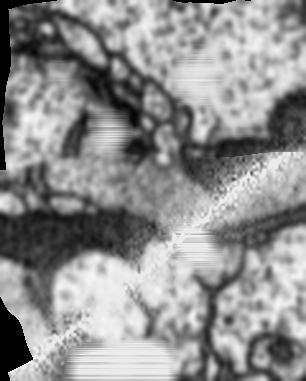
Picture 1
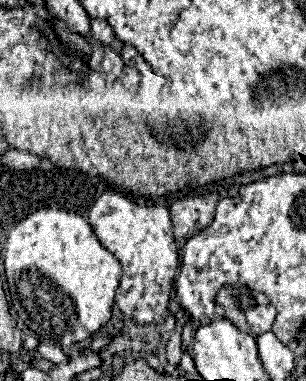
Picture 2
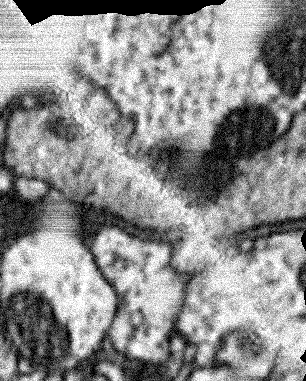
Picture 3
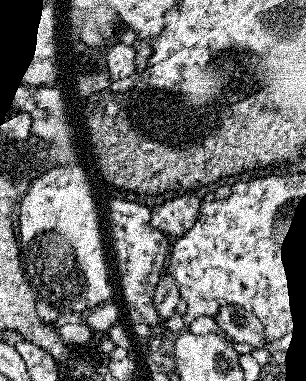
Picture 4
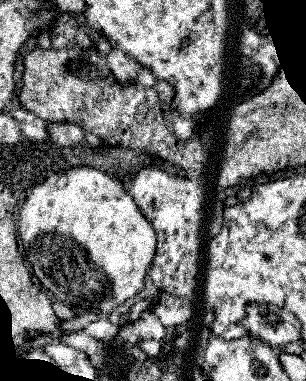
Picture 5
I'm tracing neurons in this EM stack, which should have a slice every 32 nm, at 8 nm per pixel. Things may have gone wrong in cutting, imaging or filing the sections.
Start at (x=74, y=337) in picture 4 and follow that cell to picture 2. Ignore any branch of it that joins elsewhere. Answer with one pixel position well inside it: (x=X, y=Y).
(x=47, y=353)

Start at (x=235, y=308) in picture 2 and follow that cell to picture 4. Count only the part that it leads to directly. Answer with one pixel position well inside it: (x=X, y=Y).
(x=241, y=326)

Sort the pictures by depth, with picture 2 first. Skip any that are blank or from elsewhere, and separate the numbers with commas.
2, 1, 3, 5, 4

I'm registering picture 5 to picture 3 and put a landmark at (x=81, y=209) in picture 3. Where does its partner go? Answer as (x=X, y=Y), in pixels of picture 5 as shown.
(x=119, y=150)

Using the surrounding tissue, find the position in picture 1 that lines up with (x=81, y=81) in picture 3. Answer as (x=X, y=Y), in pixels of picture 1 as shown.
(x=133, y=78)

